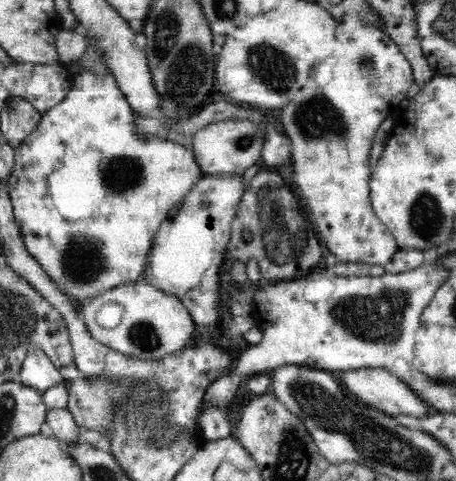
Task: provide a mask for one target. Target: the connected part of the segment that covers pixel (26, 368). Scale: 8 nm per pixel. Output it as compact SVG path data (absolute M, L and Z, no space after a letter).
M30 348L19 369L17 379L36 389L39 395L43 395L46 389L65 381L59 374L59 368L53 365L41 348Z

